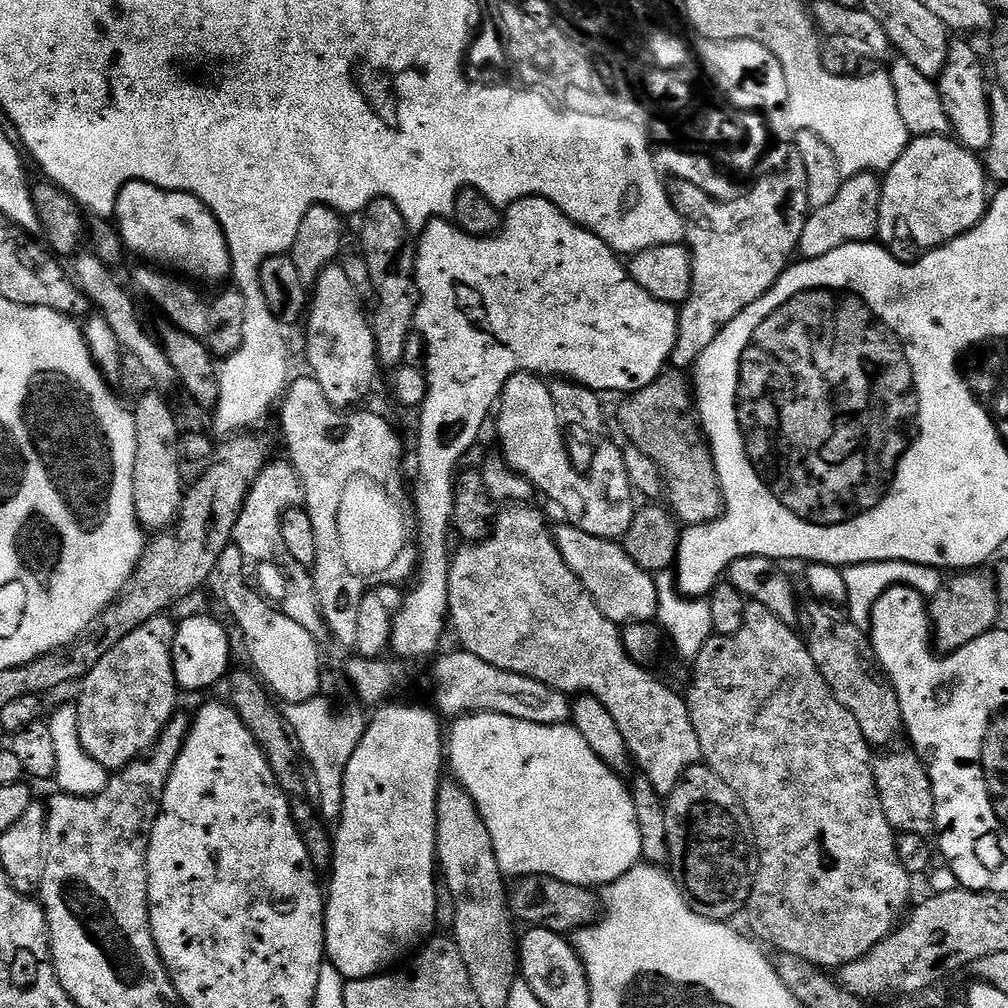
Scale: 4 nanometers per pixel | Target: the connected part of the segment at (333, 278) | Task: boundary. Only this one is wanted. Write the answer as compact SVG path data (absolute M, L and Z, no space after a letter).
M333 266L322 270L310 292L310 307L306 313L308 324L308 364L312 379L322 386L322 394L332 407L352 410L372 392L376 384L376 343L369 313L364 312L365 301L354 290L346 270Z

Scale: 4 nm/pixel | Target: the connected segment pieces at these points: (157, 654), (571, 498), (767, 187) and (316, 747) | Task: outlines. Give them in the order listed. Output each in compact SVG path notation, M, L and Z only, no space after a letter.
M168 614L155 616L153 620L134 630L134 634L126 634L126 638L118 642L118 646L102 654L100 661L90 669L79 685L80 701L74 704L74 711L78 714L78 738L86 754L108 769L109 773L115 774L151 752L166 725L177 715L178 685L172 657L177 621L170 617Z
M519 372L510 377L500 395L495 420L496 432L500 435L499 451L505 462L519 476L525 476L537 493L545 492L568 515L565 516L567 523L603 540L619 541L630 530L630 522L638 508L632 505L634 493L626 478L621 445L604 442L597 447L590 469L592 477L575 468L568 456L568 447L564 445L564 429L554 398L541 377L531 372Z
M802 156L790 158L790 168L775 176L768 172L753 188L746 191L744 200L738 201L729 208L711 208L708 201L705 207L686 208L681 218L686 221L686 244L692 253L692 289L678 308L678 334L672 351L671 367L676 370L695 369L701 354L711 346L714 338L733 320L746 306L758 302L776 285L778 278L789 267L794 253L800 247L802 230L810 215L808 195L806 194L806 166Z
M322 694L306 702L284 704L281 712L303 759L313 768L319 779L321 789L319 815L325 821L337 821L344 801L345 768L349 765L358 742L364 737L367 728L365 716L356 712L336 714L331 702Z

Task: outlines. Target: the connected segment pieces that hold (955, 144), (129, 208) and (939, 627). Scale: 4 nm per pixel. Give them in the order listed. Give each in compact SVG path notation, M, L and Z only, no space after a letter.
M918 136L912 138L905 152L883 173L878 206L879 243L917 244L920 250L931 250L957 240L963 232L969 232L988 211L990 203L990 177L985 171L981 157L964 147L959 140L948 136Z
M132 180L118 194L114 223L120 230L125 249L131 255L133 252L134 255L141 256L144 259L141 261L175 270L196 282L229 279L232 263L230 250L226 246L226 238L222 234L222 226L214 218L211 210L198 197L191 196L188 192L169 192L167 188L159 188L146 183L145 180Z
M964 570L945 579L938 594L930 597L928 618L932 626L932 638L937 653L957 652L962 646L982 638L982 634L997 627L1002 605L996 592L996 581L991 575L983 576L980 570Z

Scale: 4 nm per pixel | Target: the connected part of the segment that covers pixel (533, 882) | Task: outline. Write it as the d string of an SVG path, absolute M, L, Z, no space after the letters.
M521 876L510 888L512 915L524 926L545 928L561 934L575 934L581 928L596 923L602 905L597 893L570 882L562 882L549 876Z

